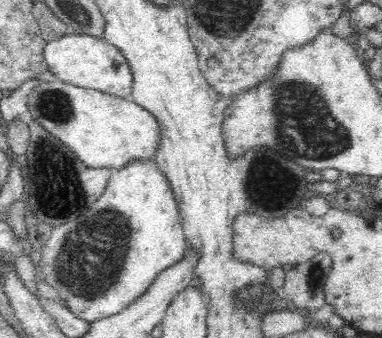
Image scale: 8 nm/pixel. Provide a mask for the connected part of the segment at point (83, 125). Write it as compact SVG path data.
M40 75L38 85L29 93L28 111L33 119L43 126L54 137L58 137L71 151L91 169L121 169L135 159L154 159L159 149L159 122L157 118L130 98L120 98L102 91L77 87L57 78L54 81L43 82Z

